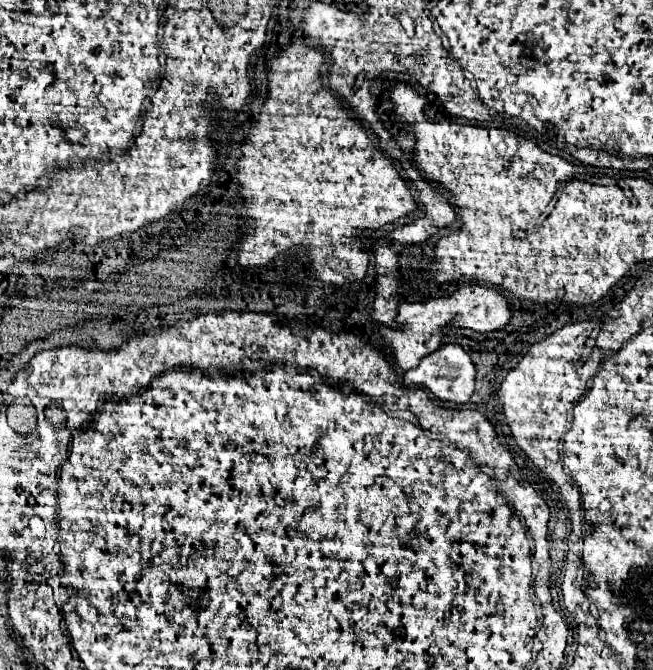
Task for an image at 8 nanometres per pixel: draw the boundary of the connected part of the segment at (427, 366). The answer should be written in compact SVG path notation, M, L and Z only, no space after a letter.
M446 344L446 346L438 348L434 354L424 356L422 362L416 368L412 368L404 374L406 386L424 386L436 398L450 400L450 402L456 402L456 404L466 404L470 400L470 396L474 394L474 382L476 382L474 362L464 352L464 348L458 346L458 344Z

